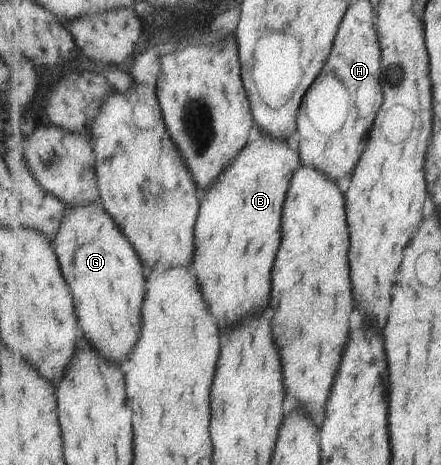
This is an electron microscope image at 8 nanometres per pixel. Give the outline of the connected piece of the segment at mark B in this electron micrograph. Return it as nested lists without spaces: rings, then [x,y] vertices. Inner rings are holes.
[[[268,134],[262,136],[258,142],[246,145],[234,160],[234,164],[222,174],[222,178],[210,190],[201,194],[202,214],[196,226],[198,254],[194,256],[194,268],[198,278],[202,278],[202,290],[206,290],[210,310],[218,314],[218,326],[232,328],[238,322],[244,322],[250,316],[260,314],[264,308],[268,308],[272,292],[272,268],[278,248],[282,244],[282,208],[290,180],[303,166],[301,156],[286,142]]]

